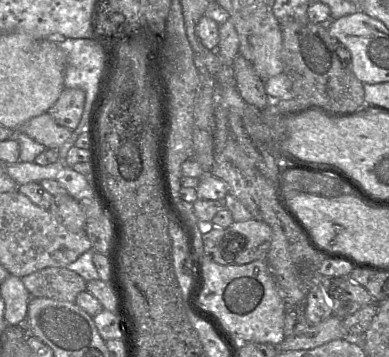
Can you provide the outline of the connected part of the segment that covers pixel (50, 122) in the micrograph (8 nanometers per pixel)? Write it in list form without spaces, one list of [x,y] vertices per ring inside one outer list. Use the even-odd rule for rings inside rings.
[[[48,112],[30,119],[18,131],[53,149],[61,147],[72,135],[72,130],[59,125]]]

